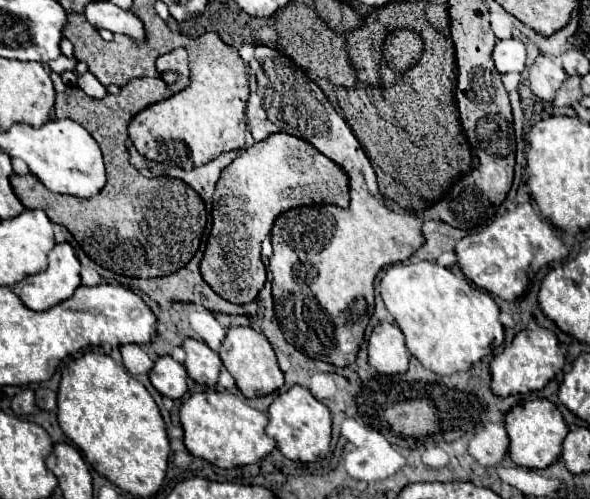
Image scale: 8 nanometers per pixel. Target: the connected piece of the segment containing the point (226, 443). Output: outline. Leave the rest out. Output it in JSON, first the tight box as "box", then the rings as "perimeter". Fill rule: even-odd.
{"box":[179,390,277,468],"perimeter":[[[207,390],[207,392],[191,394],[181,404],[179,416],[185,430],[187,450],[193,456],[203,458],[219,468],[237,468],[237,466],[255,464],[277,446],[273,438],[265,434],[267,416],[247,406],[241,398],[237,398],[231,392]]]}

